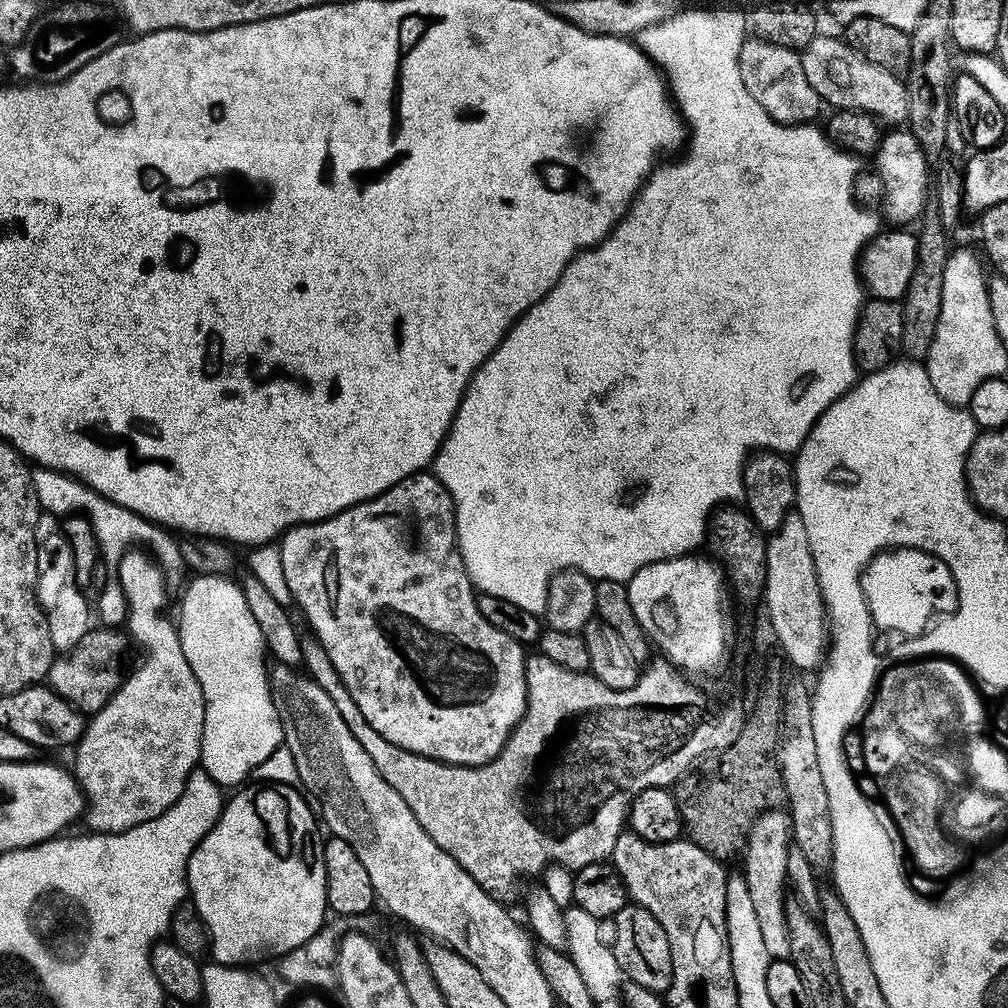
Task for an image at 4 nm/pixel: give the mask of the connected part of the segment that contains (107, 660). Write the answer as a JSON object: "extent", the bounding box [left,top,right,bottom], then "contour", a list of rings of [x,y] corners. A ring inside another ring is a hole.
{"extent":[46,626,130,714],"contour":[[[112,626],[93,627],[72,649],[53,660],[46,677],[47,687],[53,688],[77,712],[95,714],[120,687],[120,659],[127,648],[130,644],[123,631]]]}

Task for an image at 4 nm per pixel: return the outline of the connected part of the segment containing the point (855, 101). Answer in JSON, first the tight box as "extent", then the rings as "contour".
{"extent":[799,34,907,126],"contour":[[[817,34],[808,45],[799,49],[799,54],[806,82],[814,86],[821,101],[827,107],[829,104],[830,109],[865,112],[884,126],[900,126],[907,121],[905,81],[893,72],[882,70],[882,66],[874,66],[874,62],[870,62],[861,52],[857,52],[851,44],[844,43],[839,35]]]}

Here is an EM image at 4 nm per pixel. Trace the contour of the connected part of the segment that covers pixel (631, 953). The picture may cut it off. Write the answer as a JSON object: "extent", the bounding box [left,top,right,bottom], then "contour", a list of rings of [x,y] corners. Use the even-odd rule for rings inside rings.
{"extent":[610,902,672,993],"contour":[[[629,902],[622,910],[618,910],[614,924],[616,929],[612,936],[610,932],[610,943],[621,973],[646,990],[667,993],[668,987],[672,985],[672,959],[670,942],[666,942],[666,930],[662,930],[662,922],[658,922],[650,910]]]}

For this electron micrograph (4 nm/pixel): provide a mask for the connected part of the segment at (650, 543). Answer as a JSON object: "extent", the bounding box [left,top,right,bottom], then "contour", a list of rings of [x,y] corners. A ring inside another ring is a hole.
{"extent":[434,6,881,614],"contour":[[[684,6],[673,12],[671,16],[667,16],[662,22],[658,22],[654,26],[646,26],[638,34],[640,49],[652,59],[653,64],[662,69],[662,75],[670,89],[671,99],[690,133],[686,151],[679,158],[676,158],[681,158],[681,160],[676,160],[673,164],[661,163],[653,168],[644,187],[641,188],[639,196],[628,207],[627,214],[616,223],[616,227],[613,228],[611,234],[600,244],[596,244],[592,248],[585,248],[568,263],[566,270],[562,270],[556,285],[537,304],[530,306],[530,310],[526,310],[526,314],[522,314],[511,324],[508,333],[494,350],[494,354],[490,354],[490,358],[486,358],[486,362],[482,362],[482,366],[478,366],[478,370],[472,376],[472,381],[468,384],[468,389],[464,391],[464,397],[454,414],[452,424],[448,427],[448,433],[445,434],[440,449],[436,451],[434,475],[452,495],[452,505],[456,511],[456,546],[460,549],[460,557],[468,576],[472,580],[473,589],[486,594],[494,594],[494,598],[506,598],[506,602],[514,602],[514,606],[518,606],[522,610],[530,610],[540,614],[543,613],[546,606],[548,581],[557,572],[575,570],[592,577],[593,581],[623,580],[626,582],[635,572],[642,570],[642,566],[653,564],[659,560],[669,560],[675,556],[695,553],[699,549],[696,547],[703,540],[705,543],[706,529],[709,527],[712,513],[716,511],[717,507],[725,502],[739,501],[743,497],[742,474],[744,473],[746,457],[757,450],[781,454],[799,452],[802,442],[808,437],[810,430],[816,424],[816,419],[833,402],[842,398],[842,394],[851,390],[852,385],[858,379],[853,340],[856,324],[866,301],[866,292],[862,287],[858,271],[858,261],[865,244],[881,231],[881,217],[879,215],[876,217],[870,209],[856,204],[856,175],[860,172],[859,162],[861,161],[855,155],[849,154],[839,143],[830,140],[827,131],[823,127],[815,128],[817,126],[815,123],[780,124],[777,120],[772,120],[770,114],[766,114],[766,110],[762,110],[762,106],[758,106],[758,102],[750,95],[750,90],[746,90],[746,82],[742,82],[738,59],[738,49],[742,43],[740,31],[745,31],[745,28],[746,16],[743,11],[740,13],[726,8],[687,8],[687,6]]]}

